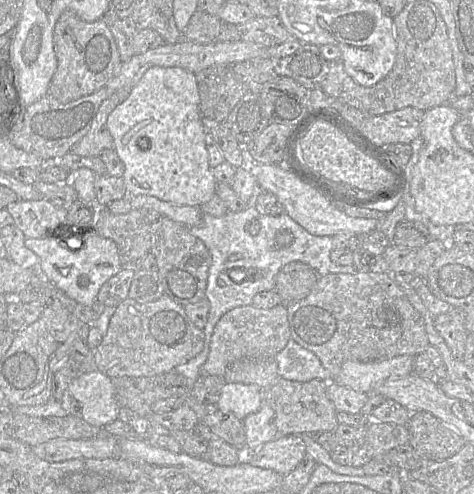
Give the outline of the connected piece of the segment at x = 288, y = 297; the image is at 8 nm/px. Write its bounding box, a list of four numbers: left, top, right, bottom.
[275,262,319,304]

